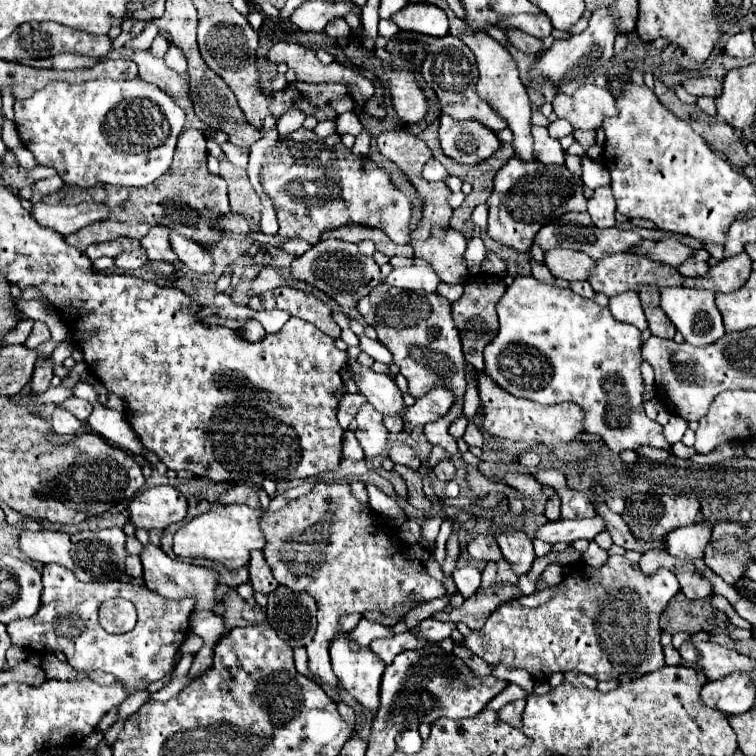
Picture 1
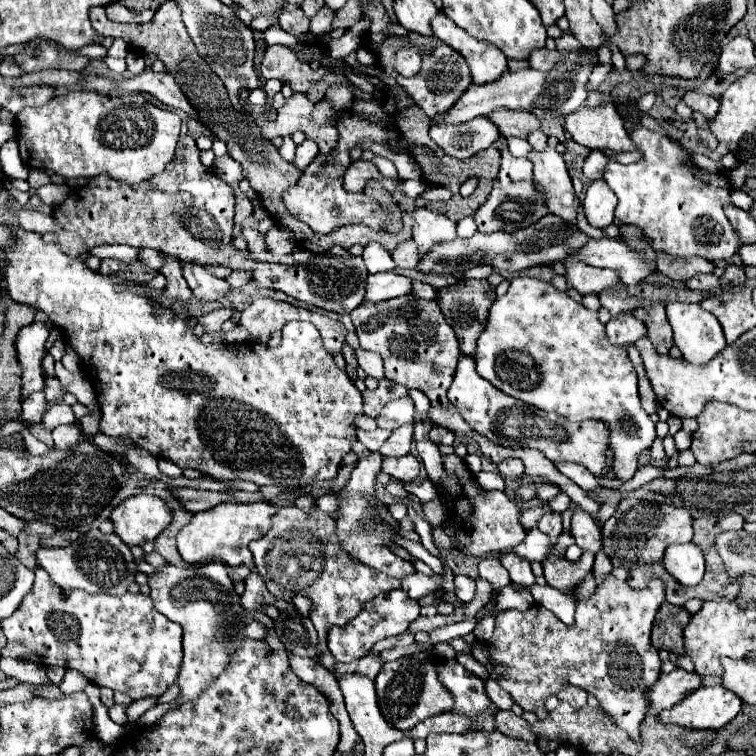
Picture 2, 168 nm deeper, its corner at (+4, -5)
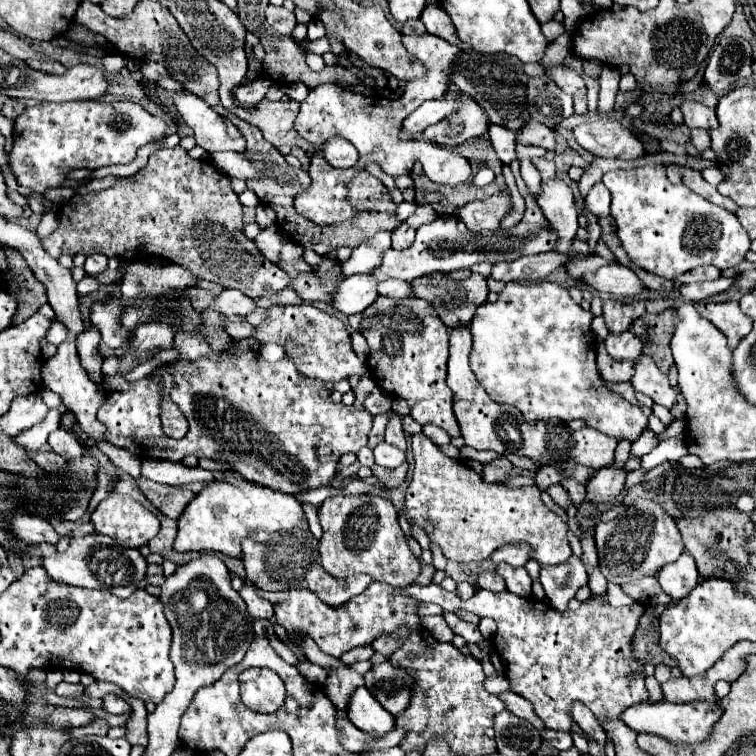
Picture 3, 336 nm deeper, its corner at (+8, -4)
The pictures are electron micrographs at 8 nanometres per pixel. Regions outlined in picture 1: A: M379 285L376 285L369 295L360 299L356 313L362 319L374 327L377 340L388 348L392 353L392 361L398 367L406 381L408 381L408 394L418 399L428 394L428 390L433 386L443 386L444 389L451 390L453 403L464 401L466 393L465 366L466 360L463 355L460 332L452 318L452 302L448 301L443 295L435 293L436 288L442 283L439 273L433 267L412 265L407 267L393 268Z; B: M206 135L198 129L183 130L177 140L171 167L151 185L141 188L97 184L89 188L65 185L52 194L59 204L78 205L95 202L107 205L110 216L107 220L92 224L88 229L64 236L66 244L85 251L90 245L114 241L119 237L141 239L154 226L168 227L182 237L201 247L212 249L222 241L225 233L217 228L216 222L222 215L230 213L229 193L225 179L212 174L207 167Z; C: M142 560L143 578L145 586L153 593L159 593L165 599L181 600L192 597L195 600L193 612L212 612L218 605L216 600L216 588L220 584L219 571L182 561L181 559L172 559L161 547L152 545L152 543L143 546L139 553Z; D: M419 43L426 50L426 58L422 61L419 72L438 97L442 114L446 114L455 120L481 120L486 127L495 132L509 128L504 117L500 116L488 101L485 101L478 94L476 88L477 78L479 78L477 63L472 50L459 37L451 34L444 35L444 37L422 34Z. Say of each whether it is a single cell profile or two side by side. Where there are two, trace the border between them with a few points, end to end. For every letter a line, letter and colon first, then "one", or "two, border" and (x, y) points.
A: two, border (382, 282), (387, 282), (399, 288), (434, 293)
B: one
C: one
D: one

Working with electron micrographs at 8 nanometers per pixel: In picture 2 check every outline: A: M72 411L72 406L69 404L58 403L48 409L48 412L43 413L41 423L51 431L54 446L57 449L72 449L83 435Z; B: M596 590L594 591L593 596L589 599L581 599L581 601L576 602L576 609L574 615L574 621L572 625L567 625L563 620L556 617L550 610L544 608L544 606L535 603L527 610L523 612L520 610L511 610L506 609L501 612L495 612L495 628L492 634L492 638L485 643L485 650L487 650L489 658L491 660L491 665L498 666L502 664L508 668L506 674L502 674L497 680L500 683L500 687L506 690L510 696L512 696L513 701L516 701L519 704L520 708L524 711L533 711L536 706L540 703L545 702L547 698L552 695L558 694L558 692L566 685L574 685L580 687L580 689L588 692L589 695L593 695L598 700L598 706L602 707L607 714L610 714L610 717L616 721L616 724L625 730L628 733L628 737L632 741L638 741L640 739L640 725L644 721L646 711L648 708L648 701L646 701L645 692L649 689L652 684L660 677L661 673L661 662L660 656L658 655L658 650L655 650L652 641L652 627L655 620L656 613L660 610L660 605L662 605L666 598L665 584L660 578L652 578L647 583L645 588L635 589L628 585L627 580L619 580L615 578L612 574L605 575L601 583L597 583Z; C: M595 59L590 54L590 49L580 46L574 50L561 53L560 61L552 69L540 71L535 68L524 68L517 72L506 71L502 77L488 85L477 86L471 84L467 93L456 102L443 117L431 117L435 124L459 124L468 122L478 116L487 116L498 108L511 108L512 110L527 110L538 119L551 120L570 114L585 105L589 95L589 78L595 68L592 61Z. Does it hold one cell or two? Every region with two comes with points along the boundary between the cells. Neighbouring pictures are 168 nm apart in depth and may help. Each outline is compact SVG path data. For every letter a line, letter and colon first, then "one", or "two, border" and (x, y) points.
A: two, border (77, 422), (61, 423), (51, 431)
B: one
C: one

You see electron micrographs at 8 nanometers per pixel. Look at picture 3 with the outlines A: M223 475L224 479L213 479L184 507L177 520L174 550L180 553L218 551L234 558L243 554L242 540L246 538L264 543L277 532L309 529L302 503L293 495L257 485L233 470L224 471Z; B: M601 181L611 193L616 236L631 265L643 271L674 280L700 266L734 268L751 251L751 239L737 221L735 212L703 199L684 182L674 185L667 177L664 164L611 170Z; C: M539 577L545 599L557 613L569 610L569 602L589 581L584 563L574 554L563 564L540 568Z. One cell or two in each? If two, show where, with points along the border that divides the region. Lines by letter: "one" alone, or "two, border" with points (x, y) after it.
A: one
B: one
C: one

